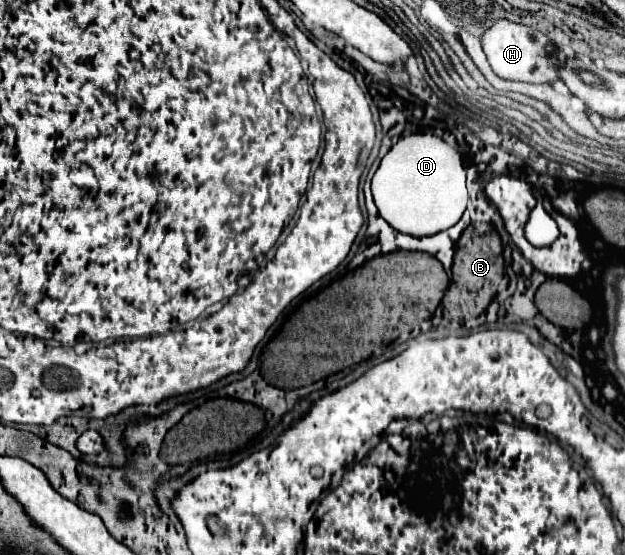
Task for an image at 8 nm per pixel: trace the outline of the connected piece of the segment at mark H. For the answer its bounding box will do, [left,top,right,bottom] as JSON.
[481,18,557,84]

